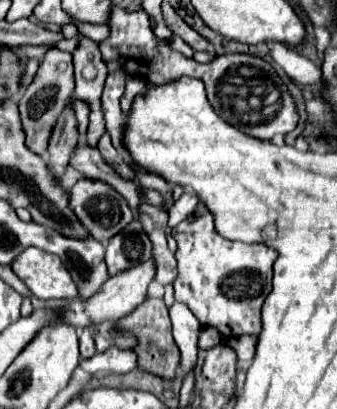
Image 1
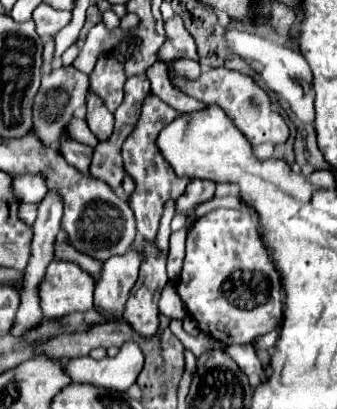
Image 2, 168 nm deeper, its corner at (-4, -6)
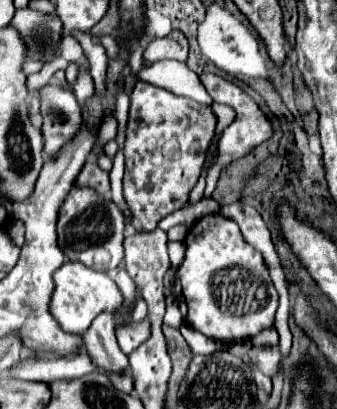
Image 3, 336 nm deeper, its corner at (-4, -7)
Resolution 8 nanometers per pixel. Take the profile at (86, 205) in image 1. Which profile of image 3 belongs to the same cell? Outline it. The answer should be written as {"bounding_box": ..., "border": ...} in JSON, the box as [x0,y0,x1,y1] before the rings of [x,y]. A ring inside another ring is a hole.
{"bounding_box":[58,187,124,271],"border":[[[74,187],[64,205],[60,207],[58,217],[58,245],[62,253],[70,261],[84,263],[94,271],[110,271],[116,269],[124,259],[124,215],[122,211],[110,201],[100,197],[96,191],[84,187]]]}

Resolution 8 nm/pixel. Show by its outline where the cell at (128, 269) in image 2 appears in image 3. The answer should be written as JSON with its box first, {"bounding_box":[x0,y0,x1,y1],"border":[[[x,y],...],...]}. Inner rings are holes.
{"bounding_box":[84,315,128,373],"border":[[[100,315],[92,327],[84,333],[84,349],[92,363],[112,373],[124,373],[128,369],[128,357],[120,351],[114,337],[114,315]]]}

